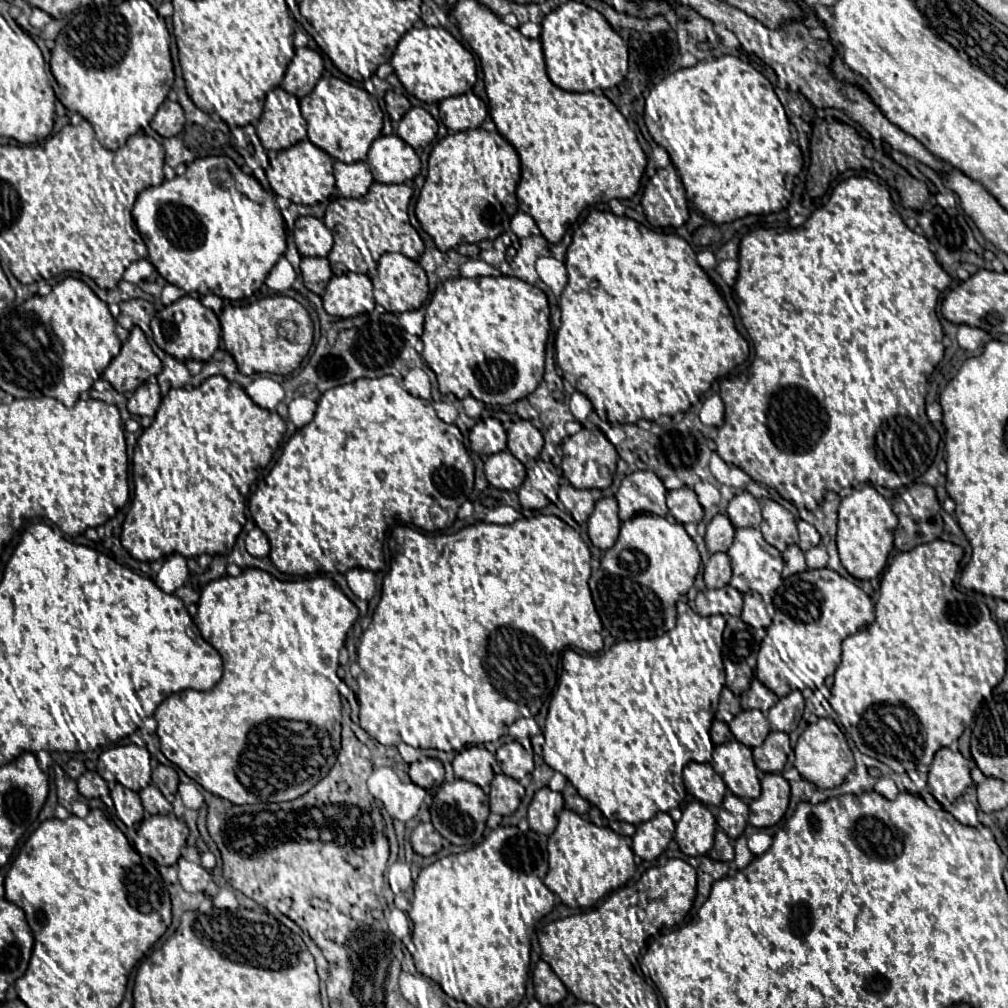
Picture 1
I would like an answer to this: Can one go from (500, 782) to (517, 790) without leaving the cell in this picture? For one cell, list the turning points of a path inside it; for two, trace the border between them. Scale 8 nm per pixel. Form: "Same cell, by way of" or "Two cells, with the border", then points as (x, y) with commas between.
Same cell, by way of (508, 793)

